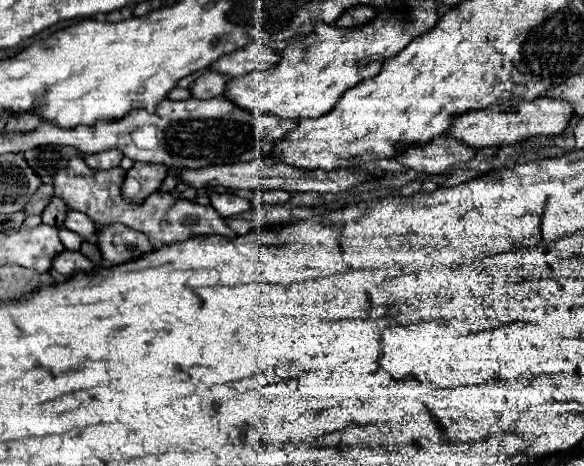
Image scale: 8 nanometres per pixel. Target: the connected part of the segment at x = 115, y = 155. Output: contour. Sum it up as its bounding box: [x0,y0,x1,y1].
[84,150,122,170]

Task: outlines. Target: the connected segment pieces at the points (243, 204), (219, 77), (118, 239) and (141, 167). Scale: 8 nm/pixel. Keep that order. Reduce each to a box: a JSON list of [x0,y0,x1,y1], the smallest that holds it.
[[210,194,252,218],[190,70,230,98],[96,226,156,266],[126,162,168,204]]

